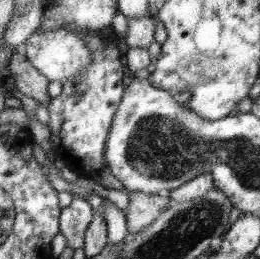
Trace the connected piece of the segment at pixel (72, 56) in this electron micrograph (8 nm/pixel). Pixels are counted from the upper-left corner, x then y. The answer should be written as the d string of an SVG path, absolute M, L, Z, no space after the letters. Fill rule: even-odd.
M66 28L55 30L41 30L32 34L24 42L21 50L33 67L43 74L49 82L64 84L69 77L74 77L90 62L90 50L87 48L80 35Z

